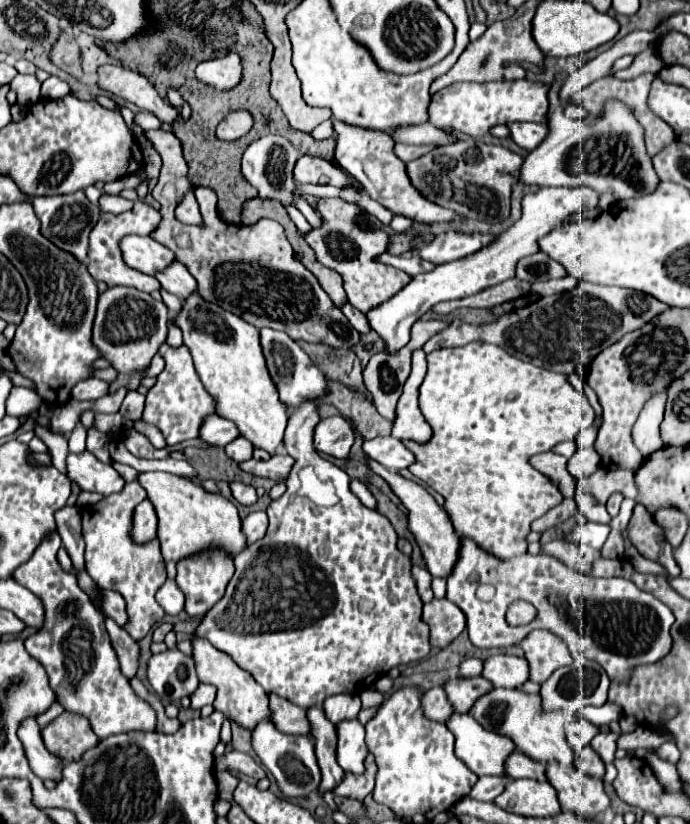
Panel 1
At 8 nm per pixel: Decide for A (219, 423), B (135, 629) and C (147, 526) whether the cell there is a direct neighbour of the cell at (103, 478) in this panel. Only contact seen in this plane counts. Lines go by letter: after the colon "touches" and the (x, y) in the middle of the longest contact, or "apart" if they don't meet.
A: apart
B: touches (117, 492)
C: apart

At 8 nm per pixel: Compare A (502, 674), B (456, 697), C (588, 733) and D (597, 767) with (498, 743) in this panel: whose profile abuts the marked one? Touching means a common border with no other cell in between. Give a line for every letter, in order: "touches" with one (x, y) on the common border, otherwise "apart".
A: apart
B: touches (462, 713)
C: apart
D: apart

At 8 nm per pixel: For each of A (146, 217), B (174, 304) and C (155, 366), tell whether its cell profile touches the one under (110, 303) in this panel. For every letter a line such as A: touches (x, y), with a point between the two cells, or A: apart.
A: touches (130, 287)
B: touches (166, 306)
C: touches (147, 365)

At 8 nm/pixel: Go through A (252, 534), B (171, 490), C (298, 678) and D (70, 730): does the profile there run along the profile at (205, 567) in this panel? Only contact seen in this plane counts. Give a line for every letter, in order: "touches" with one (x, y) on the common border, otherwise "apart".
A: apart
B: touches (207, 550)
C: touches (224, 591)
D: apart

